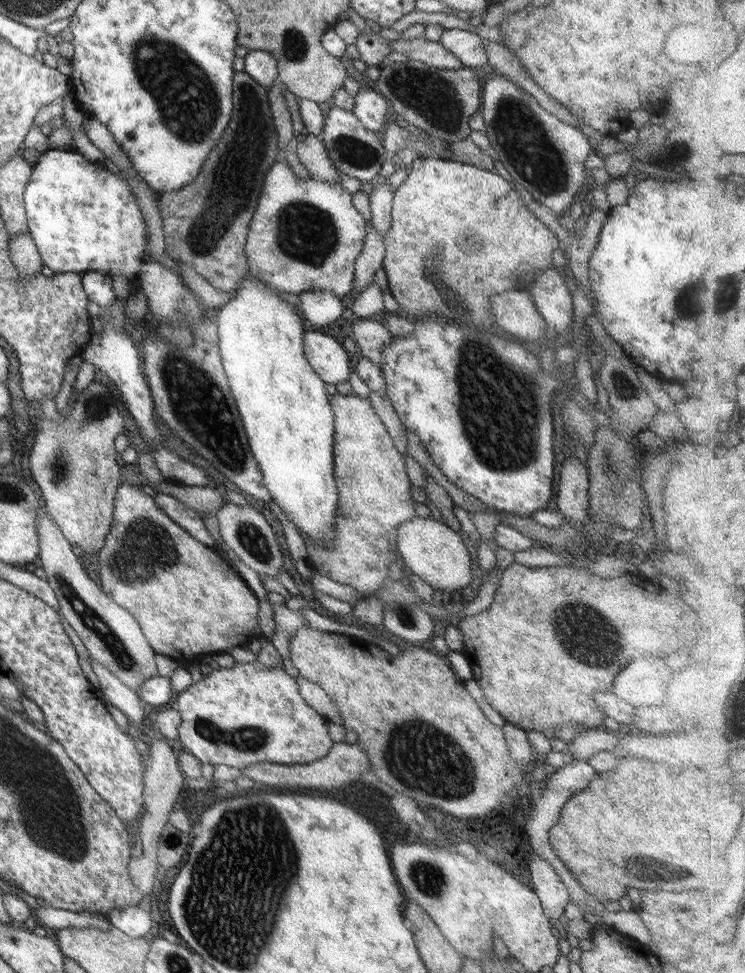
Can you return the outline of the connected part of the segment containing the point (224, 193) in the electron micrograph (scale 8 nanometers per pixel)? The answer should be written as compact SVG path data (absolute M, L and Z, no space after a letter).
M237 71L234 73L232 78L232 115L229 119L229 124L225 129L225 132L222 134L222 137L217 141L216 146L213 147L207 158L205 159L204 164L202 164L201 170L197 175L197 178L186 184L183 188L179 190L173 190L171 192L157 192L156 193L156 202L158 209L160 210L160 217L162 218L162 229L164 232L164 252L171 258L171 260L179 260L187 266L191 266L199 276L201 276L211 287L221 291L223 293L233 292L235 289L239 288L239 282L243 278L248 277L247 270L247 260L243 254L243 246L245 246L246 236L248 231L248 224L253 216L254 210L258 205L258 198L262 191L262 184L266 175L266 172L269 170L269 167L281 159L277 146L277 133L272 121L272 116L269 108L268 101L268 91L266 87L262 87L260 84L257 84L248 74L245 74L243 71Z

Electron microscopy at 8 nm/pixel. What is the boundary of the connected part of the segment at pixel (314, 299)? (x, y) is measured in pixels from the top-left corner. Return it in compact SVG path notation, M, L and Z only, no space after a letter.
M308 291L299 293L297 296L299 304L294 307L304 322L311 322L315 326L325 326L337 318L343 319L340 298L333 293Z

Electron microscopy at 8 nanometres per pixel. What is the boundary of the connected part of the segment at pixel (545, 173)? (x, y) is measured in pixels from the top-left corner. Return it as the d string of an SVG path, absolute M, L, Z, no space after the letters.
M494 71L483 85L480 106L485 136L501 166L535 202L558 218L563 216L585 182L585 159L596 152L592 140L577 127L549 114L528 92Z

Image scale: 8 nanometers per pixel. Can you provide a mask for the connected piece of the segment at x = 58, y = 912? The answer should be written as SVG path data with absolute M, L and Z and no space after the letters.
M39 903L35 909L35 918L41 926L54 928L55 930L64 928L98 928L98 930L108 930L112 926L105 915L93 912L71 912L60 908L51 908L46 904Z

